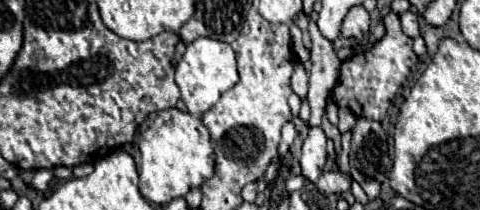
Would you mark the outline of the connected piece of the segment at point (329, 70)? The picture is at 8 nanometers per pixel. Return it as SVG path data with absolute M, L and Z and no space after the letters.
M310 20L308 32L312 38L312 64L314 64L314 68L310 72L310 90L308 90L308 104L312 110L308 126L320 126L320 120L322 120L324 108L326 108L326 100L338 80L340 60L336 58L334 42L330 42L328 38L324 38L320 34L316 22Z

